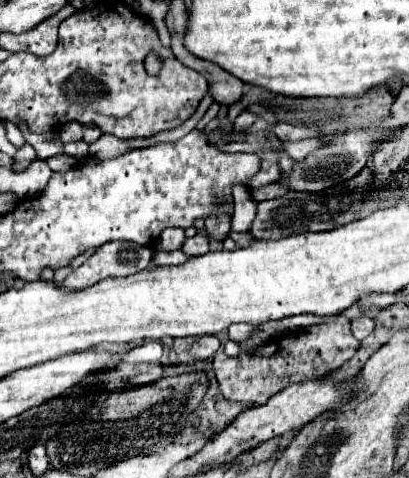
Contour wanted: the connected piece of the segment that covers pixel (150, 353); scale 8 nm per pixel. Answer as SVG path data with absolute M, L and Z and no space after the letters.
M147 343L147 345L141 345L125 353L122 360L131 361L131 363L157 362L159 357L161 357L161 349L157 351L153 343Z

